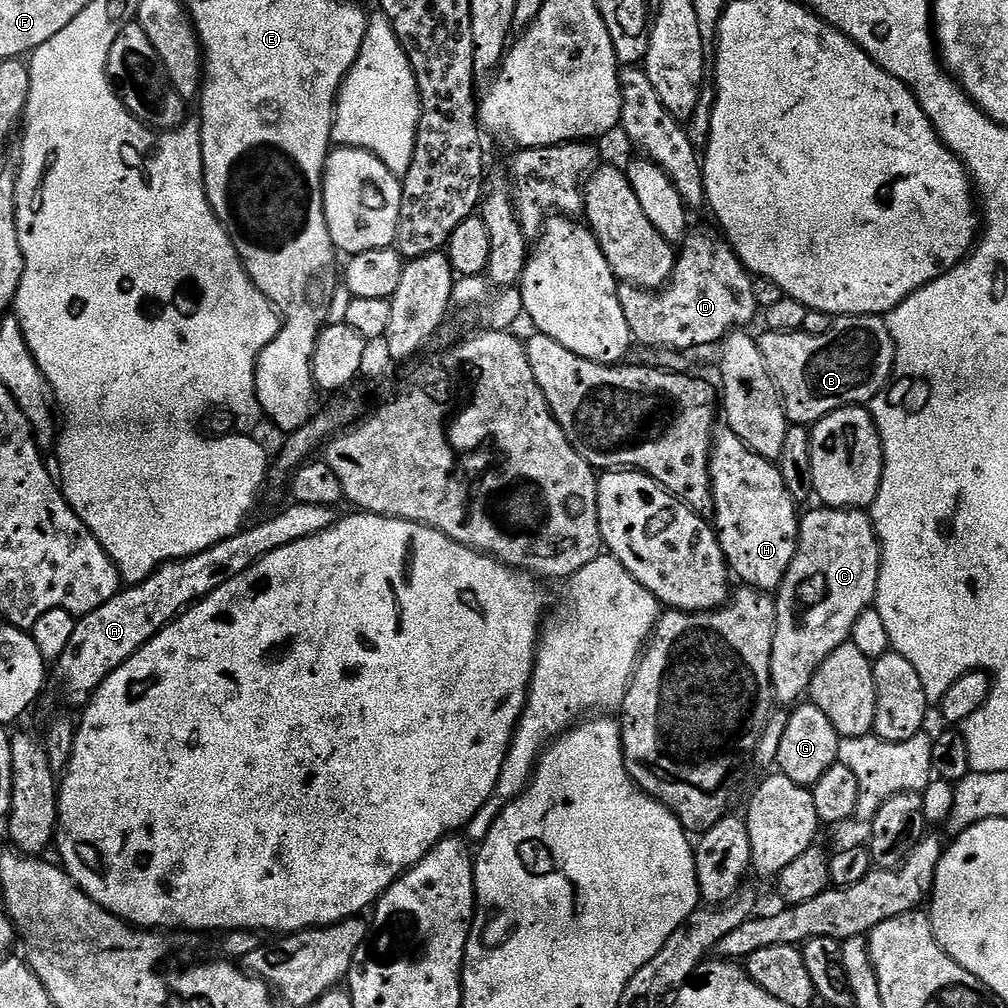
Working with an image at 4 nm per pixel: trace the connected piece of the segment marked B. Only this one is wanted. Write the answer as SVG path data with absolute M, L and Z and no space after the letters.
M841 316L833 323L831 333L827 336L806 334L802 330L768 330L765 333L758 340L762 358L770 370L772 381L780 390L784 411L788 413L792 424L812 426L839 408L871 405L872 399L892 379L892 370L896 367L894 338L890 338L888 321L884 316Z

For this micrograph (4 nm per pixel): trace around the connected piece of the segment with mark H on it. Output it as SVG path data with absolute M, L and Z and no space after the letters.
M726 426L721 427L715 433L714 443L712 446L712 502L714 505L714 527L716 537L720 539L720 545L724 551L724 557L728 560L728 567L731 575L736 576L741 581L741 585L756 589L757 592L775 593L779 589L780 583L786 578L786 570L790 570L790 562L796 553L796 541L800 535L800 516L798 515L798 505L792 499L790 490L786 490L786 482L782 482L782 474L779 467L773 461L767 460L759 456L754 450L750 450L750 446L746 446L746 442L742 442L742 438L738 438Z

